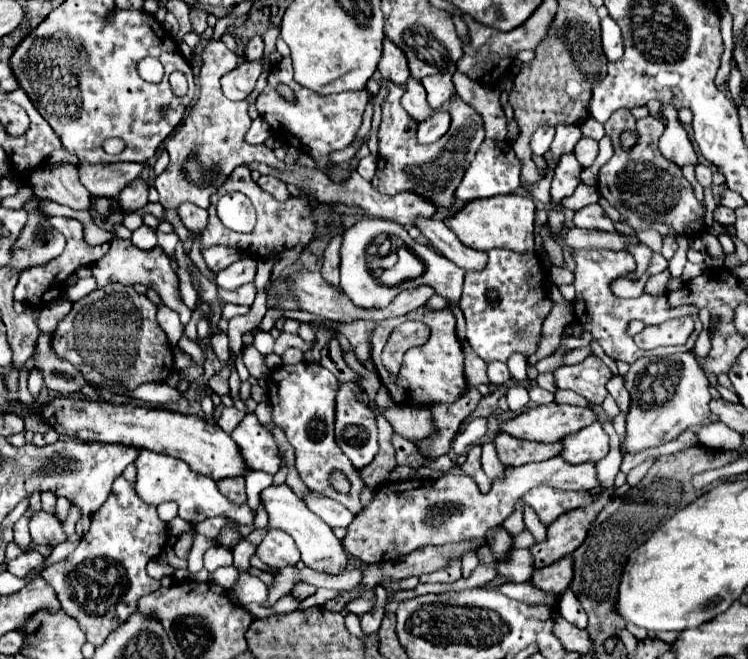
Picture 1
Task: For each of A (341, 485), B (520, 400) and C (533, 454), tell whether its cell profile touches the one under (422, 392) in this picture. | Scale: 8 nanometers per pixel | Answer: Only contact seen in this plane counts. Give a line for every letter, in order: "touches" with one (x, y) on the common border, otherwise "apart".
A: apart
B: apart
C: apart

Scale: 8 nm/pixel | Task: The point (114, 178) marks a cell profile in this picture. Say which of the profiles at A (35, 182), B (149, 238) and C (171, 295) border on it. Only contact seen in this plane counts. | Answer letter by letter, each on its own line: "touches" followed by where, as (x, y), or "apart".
A: touches (83, 185)
B: apart
C: apart

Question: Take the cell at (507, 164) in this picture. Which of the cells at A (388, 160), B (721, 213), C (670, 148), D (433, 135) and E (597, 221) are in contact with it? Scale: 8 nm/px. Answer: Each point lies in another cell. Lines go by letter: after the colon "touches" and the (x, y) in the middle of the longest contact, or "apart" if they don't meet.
A: touches (467, 167)
B: apart
C: apart
D: apart
E: apart

